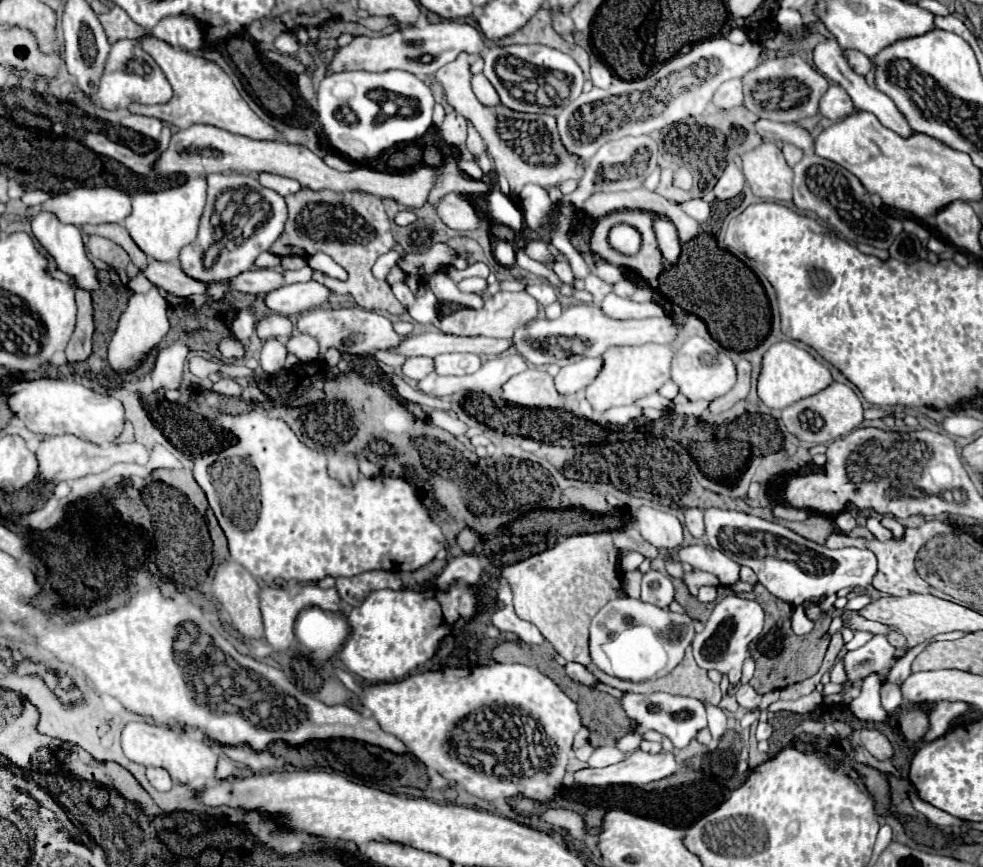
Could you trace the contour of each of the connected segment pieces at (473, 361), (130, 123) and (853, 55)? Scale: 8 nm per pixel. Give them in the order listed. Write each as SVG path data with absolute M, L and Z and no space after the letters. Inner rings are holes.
M438 354L434 358L434 372L442 376L466 376L478 372L482 366L480 358L476 354Z
M128 114L118 124L124 126L124 128L134 130L138 134L144 134L144 136L148 136L152 140L158 140L160 138L160 132L162 132L162 122L158 118L140 116L140 114Z
M846 50L846 56L848 56L848 60L850 60L850 66L852 66L858 74L866 74L866 72L870 72L872 62L870 62L870 58L868 58L868 56L864 56L862 52Z

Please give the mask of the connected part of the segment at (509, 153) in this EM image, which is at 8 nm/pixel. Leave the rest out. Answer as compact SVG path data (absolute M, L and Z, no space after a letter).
M462 52L456 60L442 66L436 74L430 76L434 84L440 84L444 88L446 100L458 114L468 118L474 128L480 132L488 146L488 154L494 160L494 170L508 178L512 194L520 194L524 184L560 184L562 180L574 178L580 180L586 172L584 160L576 154L570 154L558 134L556 118L554 116L542 116L542 114L520 114L510 108L484 108L478 104L472 88L470 88L470 64L468 54Z

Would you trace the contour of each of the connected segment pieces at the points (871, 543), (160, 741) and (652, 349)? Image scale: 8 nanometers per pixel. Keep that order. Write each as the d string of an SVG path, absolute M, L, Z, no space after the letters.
M932 520L932 522L924 522L920 528L908 528L906 530L906 538L896 542L896 540L886 540L886 542L880 542L880 540L864 540L864 538L848 538L848 536L838 536L838 534L832 534L828 540L826 540L826 546L828 548L848 548L848 546L854 546L854 548L868 548L876 554L878 558L878 574L874 576L874 588L880 590L880 592L886 592L890 596L902 596L902 594L912 594L912 592L918 592L918 594L934 594L934 588L924 582L918 572L916 572L916 566L914 566L914 560L916 560L916 554L918 550L930 540L934 538L936 534L942 534L942 528L952 528L948 522L940 522L940 520Z
M146 722L126 724L126 728L122 730L122 750L124 750L126 758L130 758L136 764L166 768L174 782L186 784L194 790L202 788L206 784L206 780L214 778L214 774L216 774L218 756L210 746L196 742L196 740L188 740L180 732L172 732L172 730L152 726Z
M644 344L644 346L614 346L602 354L602 370L594 378L594 382L586 388L586 398L594 406L594 410L602 412L610 406L632 404L636 398L656 392L666 380L670 380L670 360L672 348L660 344Z

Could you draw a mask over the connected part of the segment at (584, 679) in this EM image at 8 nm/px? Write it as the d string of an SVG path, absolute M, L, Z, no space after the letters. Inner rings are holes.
M566 662L564 670L566 670L566 674L568 674L574 682L580 682L580 684L584 684L584 686L588 686L588 688L594 688L594 686L598 684L596 676L594 676L586 666L582 666L582 664L578 664L578 662Z

